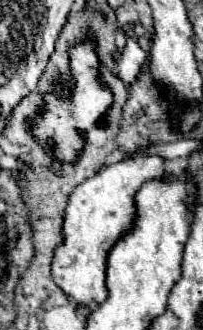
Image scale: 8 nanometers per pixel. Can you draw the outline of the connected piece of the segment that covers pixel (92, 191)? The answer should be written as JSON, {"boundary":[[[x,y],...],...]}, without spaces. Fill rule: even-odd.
{"boundary":[[[146,147],[134,149],[124,159],[96,171],[94,177],[80,183],[68,199],[64,217],[64,243],[56,249],[52,261],[54,283],[80,307],[100,305],[108,297],[106,261],[108,251],[134,227],[134,195],[152,179],[166,177],[166,159],[148,155]]]}

